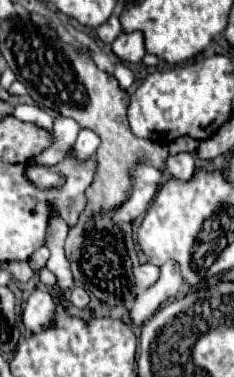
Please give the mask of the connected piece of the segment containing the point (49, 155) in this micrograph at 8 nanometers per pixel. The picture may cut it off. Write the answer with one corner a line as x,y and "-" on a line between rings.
56,115
54,129
52,129
56,143
52,145
52,149
46,149
44,153
40,153
40,157
36,157
36,161
32,161
32,163
34,165
54,165
56,161
60,161
60,157
64,157
64,153
74,145
78,131
80,131
80,127
74,119

